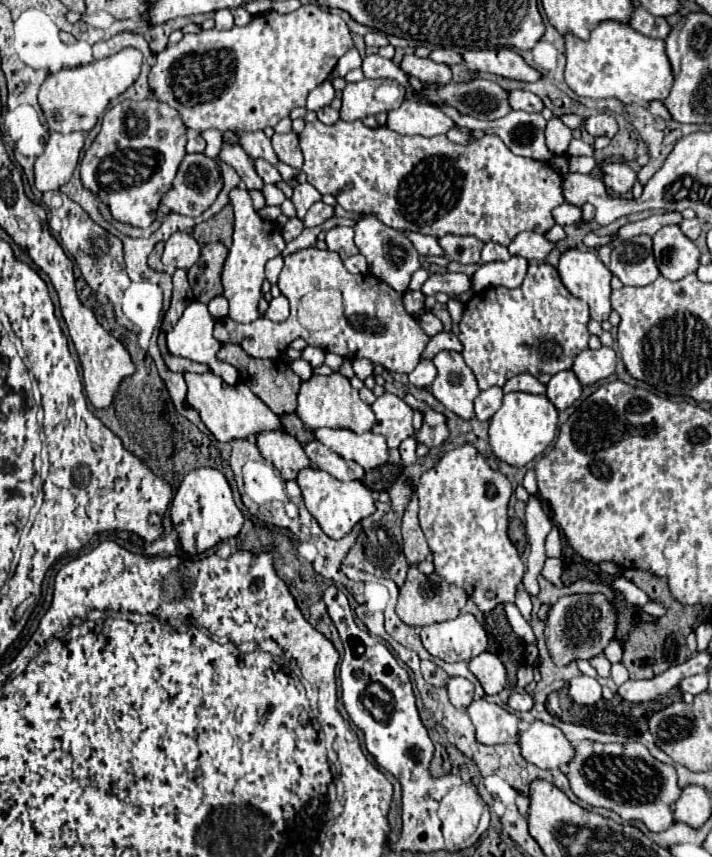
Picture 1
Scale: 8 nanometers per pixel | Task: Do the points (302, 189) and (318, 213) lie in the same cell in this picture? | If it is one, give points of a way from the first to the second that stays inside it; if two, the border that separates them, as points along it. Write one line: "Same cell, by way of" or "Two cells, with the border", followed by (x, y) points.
Two cells, with the border (302, 220), (305, 217), (307, 210), (315, 202), (321, 201)

